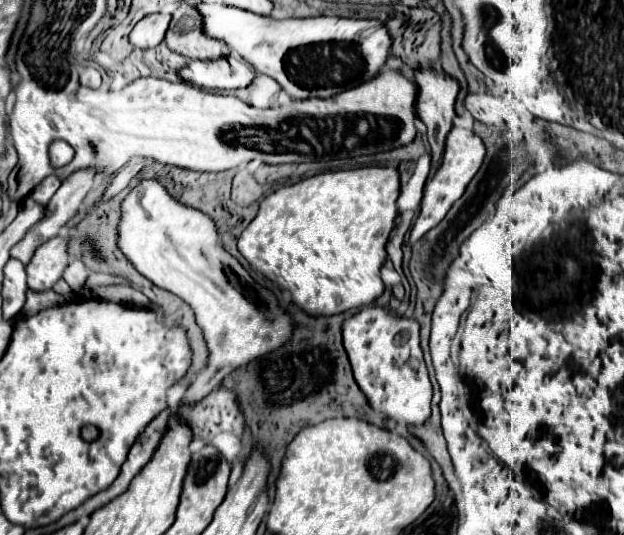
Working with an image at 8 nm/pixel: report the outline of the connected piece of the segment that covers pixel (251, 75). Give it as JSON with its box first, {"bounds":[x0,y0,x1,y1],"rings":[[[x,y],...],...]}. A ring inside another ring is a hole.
{"bounds":[177,57,255,91],"rings":[[[225,57],[217,61],[189,61],[183,69],[177,71],[177,75],[181,81],[207,91],[243,89],[255,79],[255,71],[237,57]]]}

